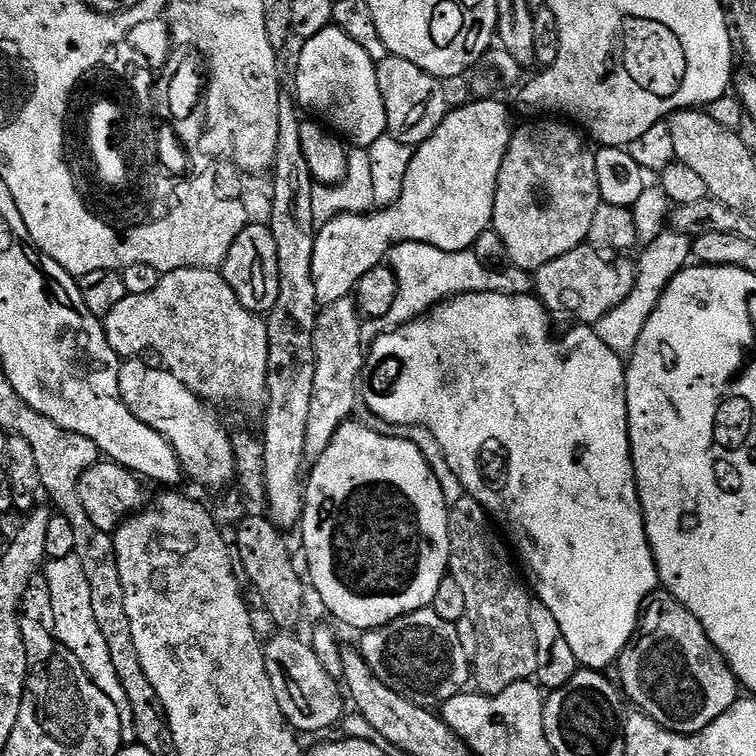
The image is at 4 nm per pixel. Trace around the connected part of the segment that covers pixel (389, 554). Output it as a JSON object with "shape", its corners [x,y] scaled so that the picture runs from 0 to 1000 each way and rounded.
{"shape":[[[459,558],[451,562],[442,574],[440,582],[430,598],[411,615],[413,631],[406,631],[402,652],[402,677],[399,700],[402,698],[402,735],[407,741],[407,754],[413,772],[433,807],[452,824],[483,836],[492,831],[504,831],[529,816],[540,815],[553,806],[570,800],[582,776],[582,770],[594,761],[593,739],[598,731],[595,722],[595,696],[593,680],[595,669],[585,653],[585,643],[579,643],[579,632],[574,632],[574,622],[563,611],[558,595],[548,590],[542,579],[533,582],[533,575],[512,577],[495,567],[487,567],[478,558]]]}

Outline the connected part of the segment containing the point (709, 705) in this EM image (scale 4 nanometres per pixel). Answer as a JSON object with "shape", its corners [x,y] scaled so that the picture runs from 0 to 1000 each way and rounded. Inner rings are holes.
{"shape":[[[868,792],[856,795],[841,840],[820,866],[817,905],[824,919],[870,960],[917,974],[974,931],[976,901],[958,866],[939,849],[929,823],[897,795]]]}

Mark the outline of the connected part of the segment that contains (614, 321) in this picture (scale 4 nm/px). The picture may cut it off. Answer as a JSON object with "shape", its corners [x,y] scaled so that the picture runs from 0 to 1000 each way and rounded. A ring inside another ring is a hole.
{"shape":[[[881,304],[870,315],[865,315],[865,320],[854,324],[851,332],[847,344],[844,343],[841,372],[839,384],[833,386],[833,394],[828,394],[828,399],[807,410],[786,431],[788,440],[800,450],[802,458],[807,458],[807,463],[821,471],[835,470],[839,458],[844,458],[844,447],[849,447],[849,437],[854,437],[854,426],[860,426],[860,415],[865,415],[876,389],[892,366],[902,356],[911,353],[915,344],[915,317],[901,307]]]}

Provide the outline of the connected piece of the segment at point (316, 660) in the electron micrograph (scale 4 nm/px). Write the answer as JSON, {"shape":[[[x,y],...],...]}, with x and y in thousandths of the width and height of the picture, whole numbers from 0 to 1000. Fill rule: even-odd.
{"shape":[[[368,839],[373,841],[365,841],[361,844],[360,848],[353,848],[353,851],[349,852],[349,874],[352,876],[352,892],[357,892],[357,907],[362,907],[362,923],[368,923],[368,934],[373,939],[373,944],[377,947],[378,951],[381,951],[382,958],[386,959],[388,964],[393,970],[401,971],[401,968],[429,968],[433,966],[433,963],[439,963],[451,956],[452,948],[456,946],[458,938],[455,938],[455,926],[458,931],[458,921],[454,914],[450,915],[447,911],[444,911],[444,899],[442,896],[438,894],[437,890],[434,890],[434,884],[431,880],[427,878],[426,874],[423,874],[423,868],[421,864],[417,862],[415,858],[411,857],[410,853],[406,852],[402,847],[396,847],[394,843],[389,841],[392,839]]]}

